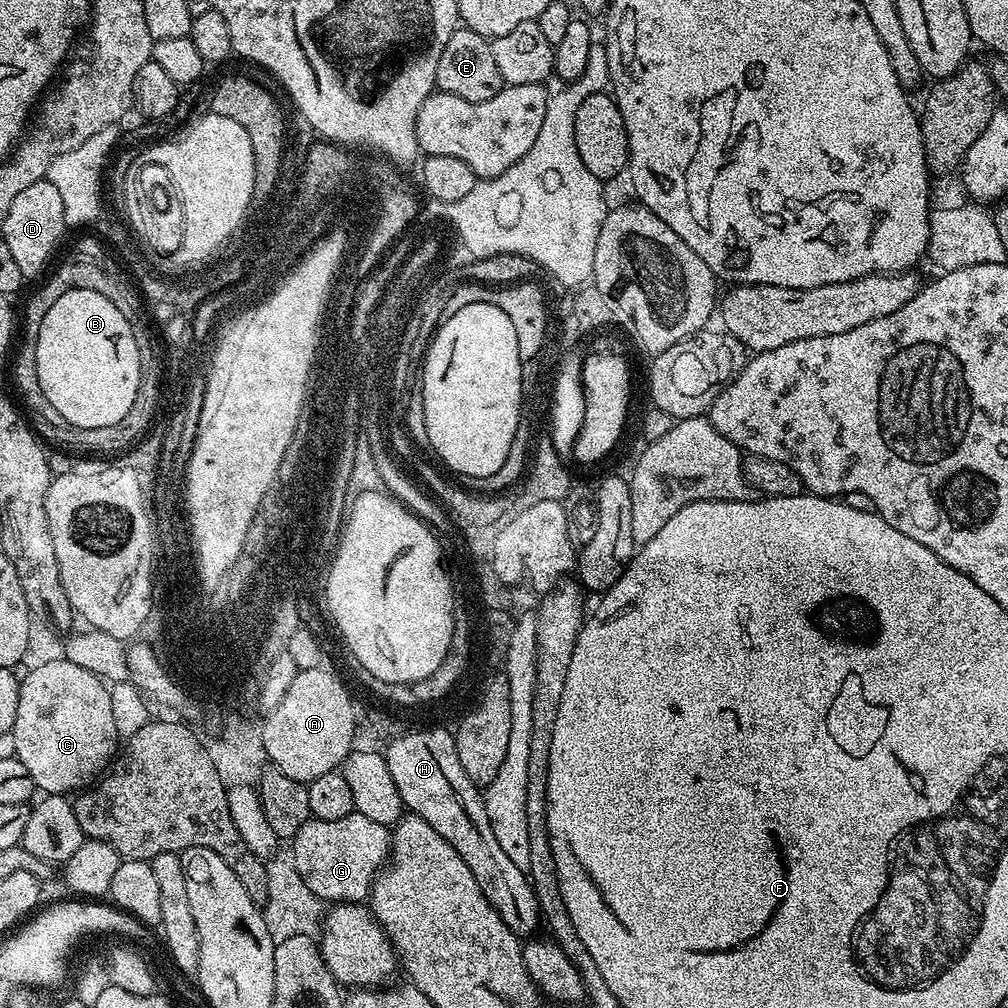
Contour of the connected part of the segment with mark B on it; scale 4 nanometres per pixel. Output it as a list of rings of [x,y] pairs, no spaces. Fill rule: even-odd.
[[[70,290],[46,310],[36,343],[36,369],[42,394],[62,414],[65,425],[75,428],[101,428],[114,426],[118,418],[126,418],[126,410],[134,406],[140,385],[140,355],[130,322],[102,294],[94,290]]]

